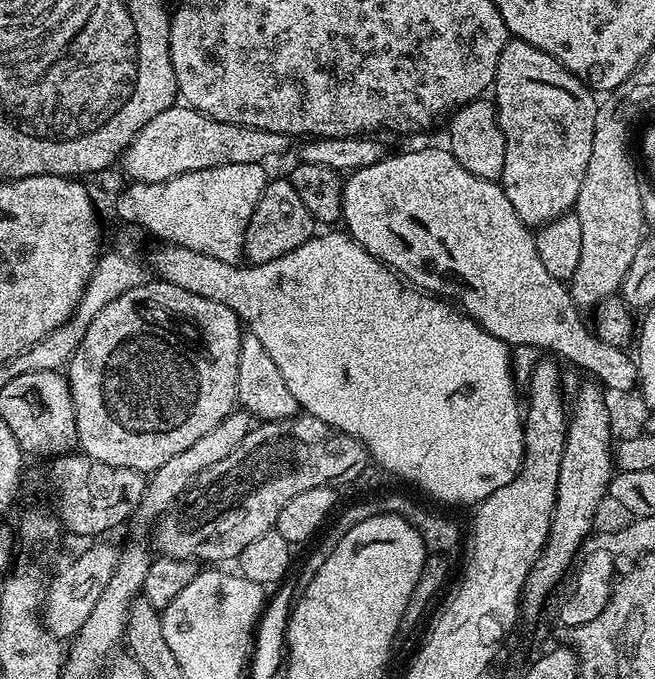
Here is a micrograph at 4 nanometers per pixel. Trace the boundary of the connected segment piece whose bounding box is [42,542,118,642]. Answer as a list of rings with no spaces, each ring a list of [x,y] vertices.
[[[104,542],[93,543],[96,544],[93,548],[86,549],[73,564],[66,565],[47,585],[42,601],[42,619],[48,633],[61,642],[67,641],[82,630],[82,622],[86,622],[86,618],[90,618],[90,610],[94,610],[98,598],[102,598],[102,590],[106,590],[106,586],[116,569],[116,561],[118,559],[117,545],[100,543]]]

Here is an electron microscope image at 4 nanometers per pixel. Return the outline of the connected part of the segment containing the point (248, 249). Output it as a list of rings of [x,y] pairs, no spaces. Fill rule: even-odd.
[[[269,179],[264,188],[262,198],[246,226],[244,235],[243,259],[248,264],[265,264],[274,258],[282,258],[282,254],[290,254],[302,246],[317,231],[318,225],[313,220],[310,210],[298,198],[298,190],[294,190],[291,179]]]

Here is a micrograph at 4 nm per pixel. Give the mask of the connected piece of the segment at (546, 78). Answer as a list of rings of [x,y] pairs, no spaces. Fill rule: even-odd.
[[[515,38],[509,39],[508,44],[502,50],[502,56],[498,58],[498,70],[496,71],[494,85],[495,92],[496,113],[506,142],[506,162],[504,163],[504,173],[500,176],[499,183],[504,189],[506,198],[510,198],[510,206],[514,206],[514,210],[523,224],[529,226],[548,224],[554,218],[558,218],[576,207],[578,190],[582,190],[582,178],[586,174],[586,162],[590,162],[590,146],[594,146],[594,118],[598,107],[597,97],[587,84],[583,84],[573,72],[566,70],[566,66],[562,66],[562,62],[558,62],[550,54],[546,54],[546,50],[538,50],[538,46],[532,46],[530,42]]]

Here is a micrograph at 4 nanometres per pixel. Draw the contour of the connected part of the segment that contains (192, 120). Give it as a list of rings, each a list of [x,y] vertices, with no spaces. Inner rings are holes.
[[[187,106],[162,110],[130,142],[124,151],[122,165],[127,179],[142,184],[161,184],[178,174],[206,170],[227,164],[264,164],[280,156],[290,144],[289,137],[274,130],[258,130],[254,126],[238,126],[218,122]]]

